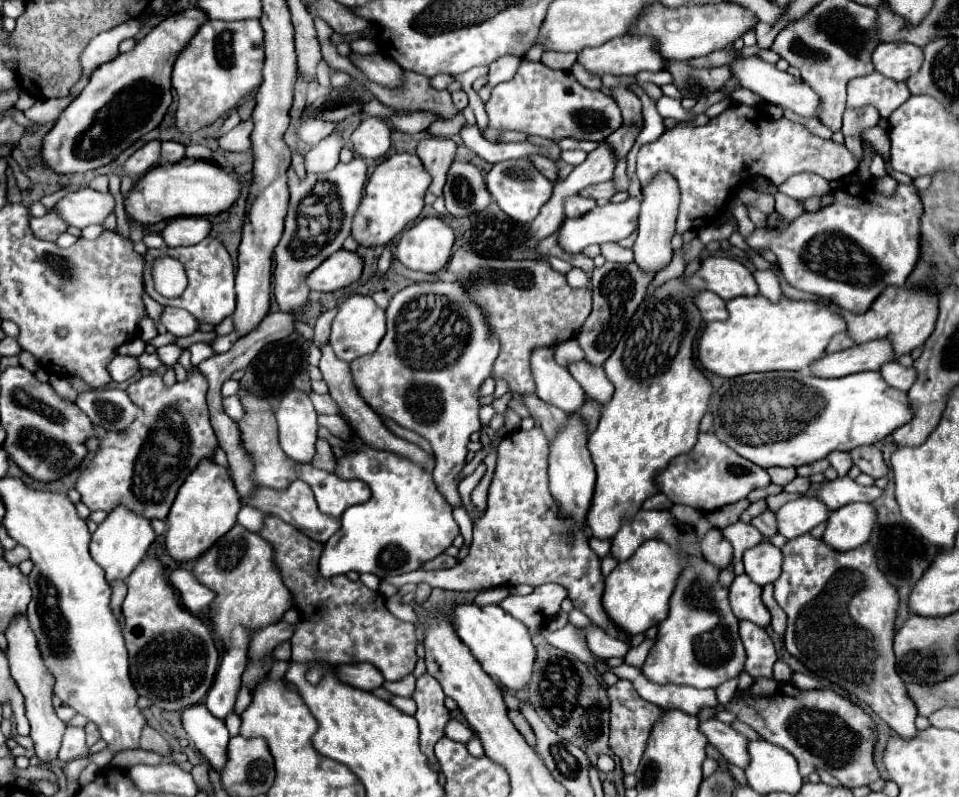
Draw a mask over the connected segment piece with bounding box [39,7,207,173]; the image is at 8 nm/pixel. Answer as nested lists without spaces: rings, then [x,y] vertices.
[[[197,7],[163,19],[137,47],[97,67],[87,87],[63,109],[51,131],[43,137],[39,157],[53,173],[87,173],[109,165],[139,137],[153,131],[171,105],[171,69],[179,51],[199,25],[207,21]]]

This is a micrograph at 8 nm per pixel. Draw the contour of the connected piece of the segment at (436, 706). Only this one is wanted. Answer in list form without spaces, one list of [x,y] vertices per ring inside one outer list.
[[[425,673],[417,677],[413,699],[417,703],[415,719],[419,721],[421,749],[427,755],[429,766],[439,773],[440,765],[434,754],[434,746],[445,735],[445,725],[451,719],[451,713],[445,707],[445,693],[439,681]]]

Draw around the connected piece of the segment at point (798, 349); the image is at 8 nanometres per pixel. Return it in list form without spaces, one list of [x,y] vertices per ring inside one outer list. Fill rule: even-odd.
[[[761,295],[735,297],[727,303],[727,311],[729,311],[727,321],[707,323],[707,327],[699,337],[697,349],[700,366],[727,379],[751,371],[801,371],[825,355],[825,349],[833,335],[845,331],[845,319],[825,299],[795,301],[789,297],[781,297],[777,303],[771,303]]]

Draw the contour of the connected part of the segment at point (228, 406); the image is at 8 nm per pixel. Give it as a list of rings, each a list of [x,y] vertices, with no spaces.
[[[237,395],[225,397],[225,399],[223,399],[223,407],[225,407],[225,413],[227,413],[231,419],[235,419],[237,423],[239,423],[241,419],[245,419],[245,409],[243,409],[241,399],[239,399]]]

